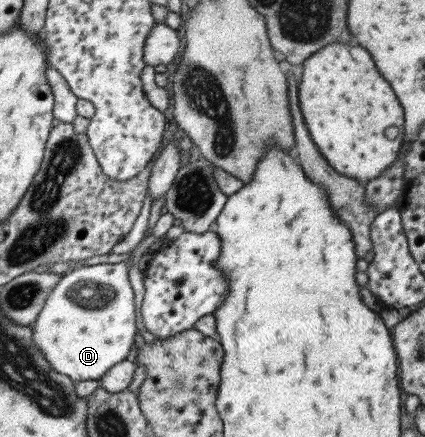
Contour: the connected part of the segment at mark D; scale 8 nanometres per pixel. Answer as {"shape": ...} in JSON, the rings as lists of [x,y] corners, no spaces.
{"shape":[[[150,234],[141,239],[125,260],[78,267],[65,273],[55,284],[30,325],[31,341],[52,370],[74,382],[97,381],[111,365],[125,360],[137,333],[129,266],[137,262],[156,240],[165,241],[165,237]]]}

